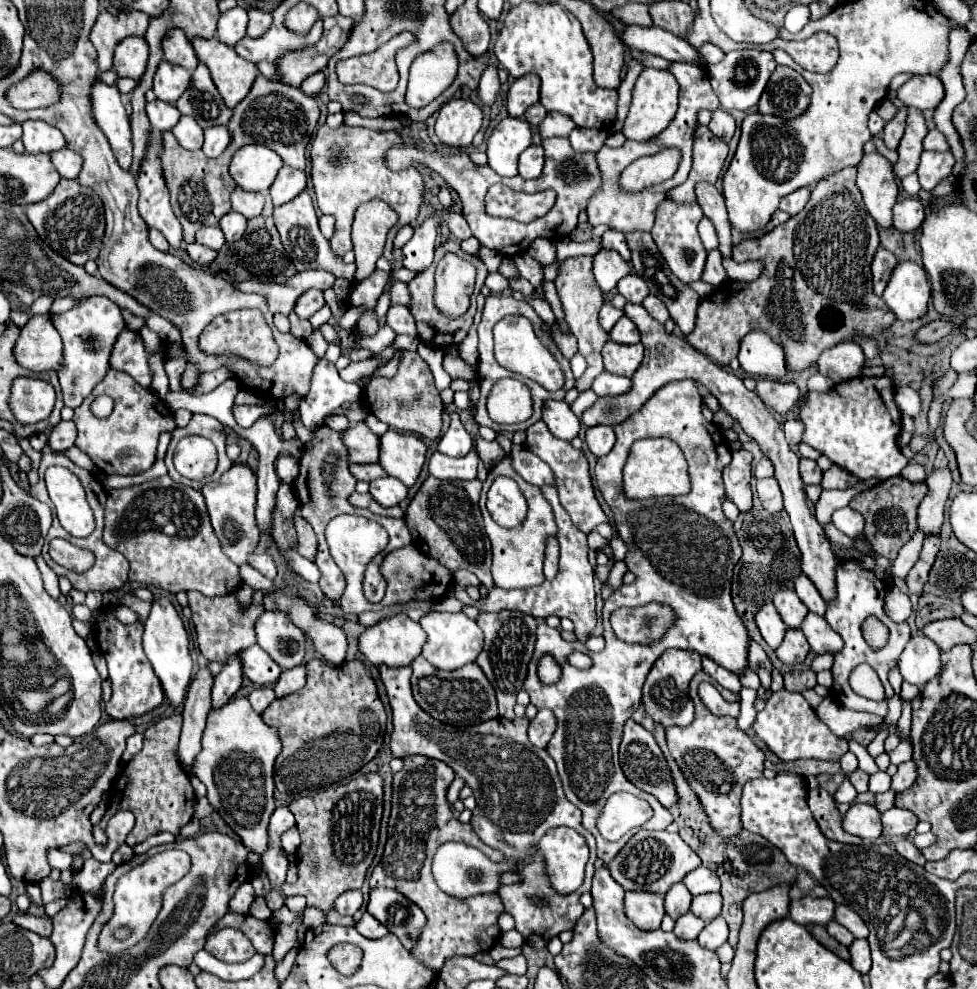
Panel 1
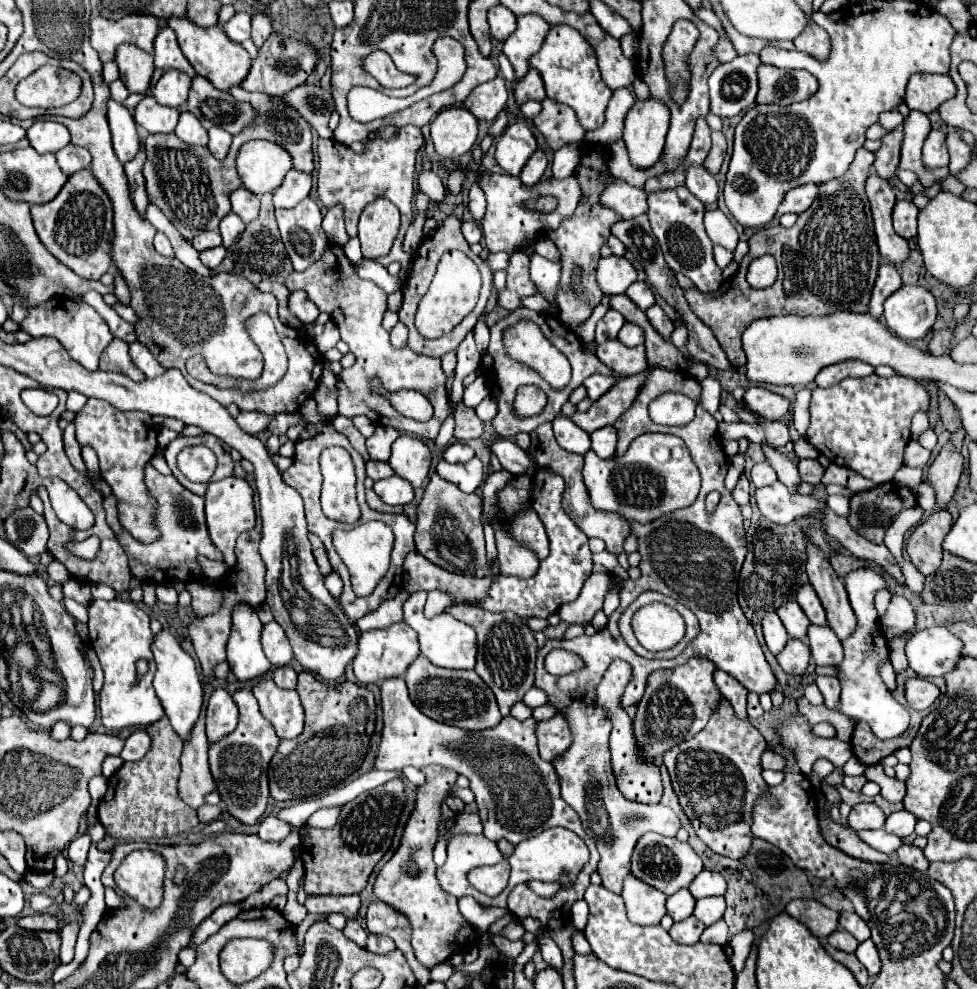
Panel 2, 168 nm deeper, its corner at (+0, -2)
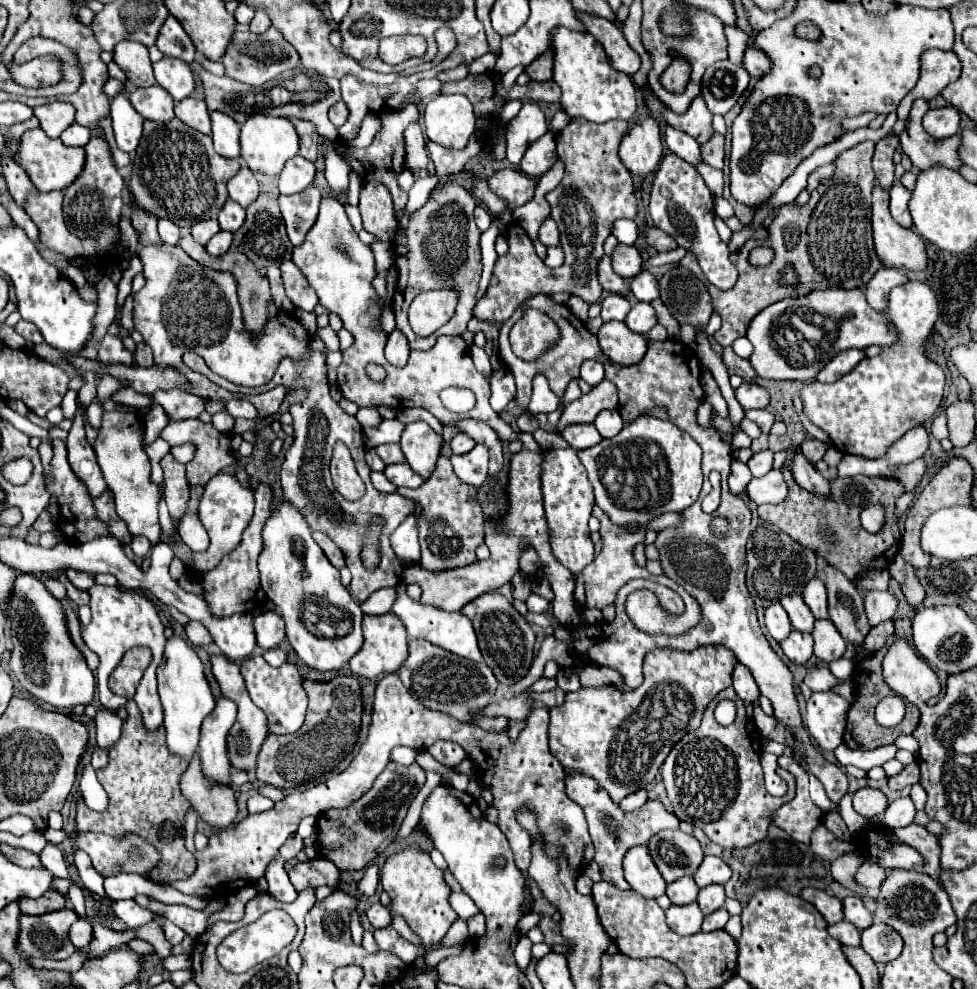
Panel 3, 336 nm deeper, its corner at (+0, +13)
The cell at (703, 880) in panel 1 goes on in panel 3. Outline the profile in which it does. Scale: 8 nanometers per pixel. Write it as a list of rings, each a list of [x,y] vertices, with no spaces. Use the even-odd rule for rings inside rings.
[[[704,857],[702,865],[694,873],[694,881],[696,881],[698,887],[706,887],[706,885],[712,885],[712,883],[724,885],[730,879],[730,875],[732,875],[732,871],[722,859],[718,859],[718,857]]]

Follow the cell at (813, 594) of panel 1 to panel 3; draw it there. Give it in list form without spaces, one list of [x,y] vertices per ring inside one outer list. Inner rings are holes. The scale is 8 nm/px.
[[[812,579],[804,587],[804,601],[814,613],[816,619],[828,619],[828,603],[826,603],[826,587],[820,579]]]

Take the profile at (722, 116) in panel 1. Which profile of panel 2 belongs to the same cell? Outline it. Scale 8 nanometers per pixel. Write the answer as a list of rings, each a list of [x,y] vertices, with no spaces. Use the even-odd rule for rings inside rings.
[[[712,132],[712,148],[710,148],[710,152],[708,152],[706,160],[704,160],[704,168],[712,176],[716,176],[720,166],[722,166],[724,156],[726,156],[726,138],[724,138],[722,132]]]

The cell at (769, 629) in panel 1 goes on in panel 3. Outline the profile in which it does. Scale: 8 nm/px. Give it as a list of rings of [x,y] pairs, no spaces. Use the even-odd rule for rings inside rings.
[[[774,601],[768,609],[766,609],[766,615],[764,615],[764,623],[766,623],[766,629],[770,633],[772,639],[776,641],[784,641],[790,631],[792,631],[792,625],[790,625],[790,619],[788,615],[784,613],[782,605],[778,601]]]

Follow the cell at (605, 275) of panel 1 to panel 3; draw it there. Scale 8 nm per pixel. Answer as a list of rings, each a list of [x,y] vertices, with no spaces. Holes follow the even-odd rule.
[[[618,243],[610,255],[612,259],[612,269],[616,275],[622,279],[634,277],[642,269],[642,257],[640,251],[634,245],[622,245]]]

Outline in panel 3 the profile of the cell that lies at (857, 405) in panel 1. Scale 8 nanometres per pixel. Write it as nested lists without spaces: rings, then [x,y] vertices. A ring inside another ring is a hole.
[[[908,281],[906,285],[894,287],[890,293],[888,313],[892,317],[892,325],[898,331],[898,341],[894,347],[886,347],[878,357],[862,359],[850,373],[842,375],[834,383],[820,383],[820,381],[808,381],[800,395],[804,401],[804,411],[810,417],[810,421],[828,433],[832,445],[848,455],[860,455],[866,459],[882,459],[886,457],[890,445],[898,441],[908,429],[924,425],[934,417],[934,413],[940,407],[942,393],[944,393],[944,373],[942,369],[926,359],[924,349],[928,335],[936,323],[938,317],[938,299],[928,283],[924,281]]]

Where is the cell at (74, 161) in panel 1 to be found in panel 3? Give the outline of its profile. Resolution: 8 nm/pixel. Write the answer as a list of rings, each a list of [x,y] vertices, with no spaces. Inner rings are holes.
[[[74,123],[60,135],[60,139],[68,147],[84,147],[90,141],[90,131],[86,127]]]

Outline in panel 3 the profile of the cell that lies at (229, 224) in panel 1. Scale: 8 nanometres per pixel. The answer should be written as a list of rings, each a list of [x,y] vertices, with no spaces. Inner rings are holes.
[[[228,199],[228,201],[224,203],[224,207],[220,209],[220,213],[218,213],[220,229],[222,229],[222,231],[230,231],[230,233],[234,233],[236,229],[240,229],[240,227],[242,227],[244,217],[246,217],[244,209],[242,209],[236,201]]]

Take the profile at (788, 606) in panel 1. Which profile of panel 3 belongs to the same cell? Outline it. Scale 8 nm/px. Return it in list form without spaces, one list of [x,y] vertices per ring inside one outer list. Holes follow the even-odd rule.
[[[798,593],[786,595],[786,597],[780,599],[780,603],[786,609],[786,613],[788,613],[794,629],[798,629],[802,633],[810,633],[812,631],[812,627],[814,627],[814,615],[810,613],[810,609],[804,603],[802,595],[798,595]]]

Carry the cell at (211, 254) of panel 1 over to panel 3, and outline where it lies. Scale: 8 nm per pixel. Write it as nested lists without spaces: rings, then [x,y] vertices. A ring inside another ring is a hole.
[[[220,231],[218,235],[214,235],[214,237],[208,241],[206,251],[208,251],[210,255],[222,255],[222,253],[228,251],[230,243],[232,243],[232,235],[226,233],[226,231]]]

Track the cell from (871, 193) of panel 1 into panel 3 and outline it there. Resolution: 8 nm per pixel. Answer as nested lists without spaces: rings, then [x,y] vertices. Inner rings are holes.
[[[874,183],[872,191],[872,227],[874,249],[878,257],[904,271],[922,271],[926,267],[924,241],[912,231],[898,225],[888,211],[888,191]]]

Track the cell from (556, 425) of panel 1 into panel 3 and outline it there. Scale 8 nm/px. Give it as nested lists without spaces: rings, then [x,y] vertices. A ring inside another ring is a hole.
[[[578,423],[578,425],[566,425],[560,435],[570,443],[572,449],[588,449],[594,447],[602,437],[596,431],[592,423]]]

